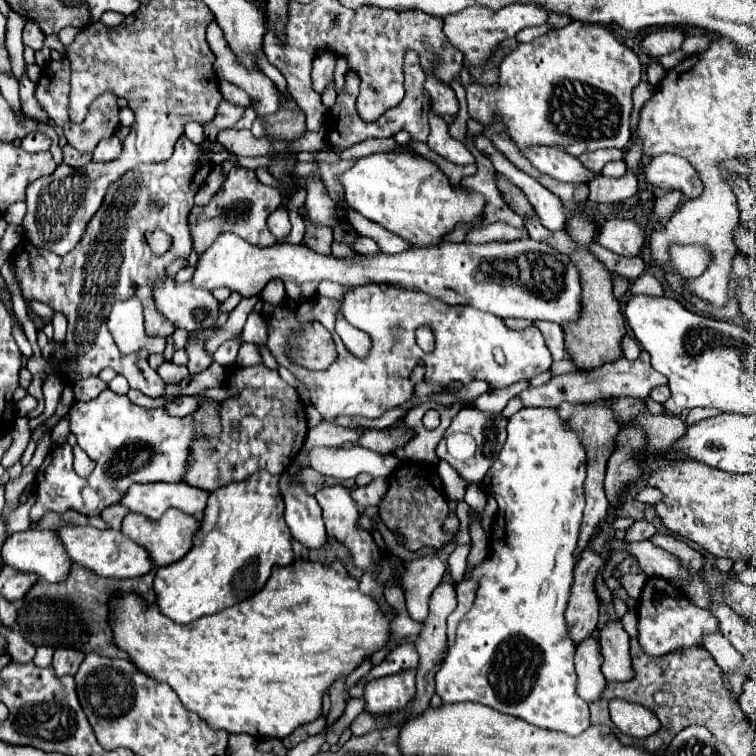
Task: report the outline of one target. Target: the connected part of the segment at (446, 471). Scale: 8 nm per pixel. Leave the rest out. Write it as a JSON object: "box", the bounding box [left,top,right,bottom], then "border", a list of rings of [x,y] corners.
{"box":[437,461,467,501],"border":[[[447,461],[437,463],[437,473],[443,481],[443,489],[445,489],[447,497],[451,497],[453,501],[461,501],[465,495],[467,483],[459,477],[459,473],[455,473],[455,469],[451,465],[447,465]]]}

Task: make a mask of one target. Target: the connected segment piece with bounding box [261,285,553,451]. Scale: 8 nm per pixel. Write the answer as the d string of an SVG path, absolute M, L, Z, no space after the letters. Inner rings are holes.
M363 285L363 287L347 287L347 297L343 303L337 303L333 299L325 299L323 295L311 297L311 301L305 301L295 311L297 323L311 323L319 321L327 327L327 331L333 335L337 345L337 359L335 363L325 371L307 371L301 367L287 367L285 355L285 341L291 333L293 325L285 323L285 307L283 305L271 305L265 303L261 311L263 321L267 323L267 341L263 343L275 361L289 369L297 379L301 379L311 389L311 401L313 407L325 417L325 423L319 427L313 427L307 431L305 449L311 451L313 447L337 447L345 443L357 443L363 429L343 429L335 427L331 423L333 417L339 415L365 415L365 417L381 417L389 409L399 407L401 403L409 401L413 397L413 383L409 381L411 371L415 369L415 363L425 363L425 381L449 385L451 381L471 383L471 381L487 381L493 389L505 389L517 381L533 379L539 373L545 373L551 365L551 353L543 341L543 335L537 327L527 327L523 331L507 329L503 319L483 313L479 309L471 309L467 305L445 305L433 297L427 297L425 293L419 293L415 289L399 289L399 287L387 287L381 291L379 285ZM337 311L343 313L343 317L357 329L365 331L371 337L371 349L365 359L355 357L349 353L349 349L343 345L339 335L335 333L335 319ZM419 325L431 325L435 333L435 351L423 353L415 341L415 329Z

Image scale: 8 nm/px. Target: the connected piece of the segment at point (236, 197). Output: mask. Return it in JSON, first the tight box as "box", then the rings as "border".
{"box":[189,167,279,255],"border":[[[233,167],[221,191],[215,193],[211,203],[207,207],[193,207],[189,215],[189,229],[195,239],[195,251],[201,255],[215,241],[215,237],[225,231],[243,237],[251,245],[261,245],[261,247],[275,245],[277,239],[271,235],[267,227],[267,217],[277,209],[277,205],[279,203],[275,203],[275,187],[265,187],[263,183],[259,183],[259,179],[251,169]]]}

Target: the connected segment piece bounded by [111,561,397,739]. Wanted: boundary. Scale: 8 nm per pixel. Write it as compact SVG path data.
M297 561L297 567L275 567L267 585L255 597L189 625L173 623L155 605L145 609L143 599L135 597L135 593L125 593L111 601L115 643L131 655L139 671L155 681L169 683L183 707L197 713L213 729L247 733L257 739L283 739L299 725L315 721L321 715L321 699L331 691L333 683L353 673L365 659L371 659L375 651L389 643L389 623L395 615L395 611L383 613L373 597L361 595L359 581L339 561L331 565Z

